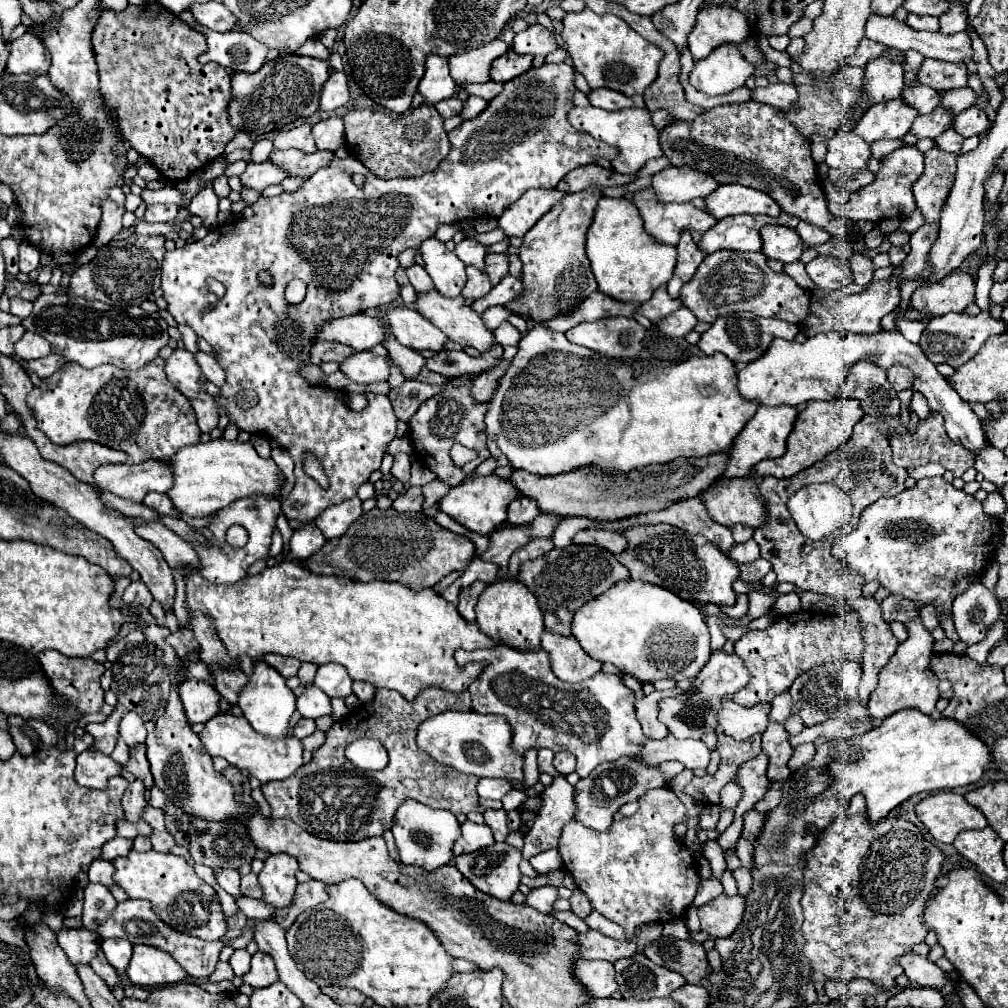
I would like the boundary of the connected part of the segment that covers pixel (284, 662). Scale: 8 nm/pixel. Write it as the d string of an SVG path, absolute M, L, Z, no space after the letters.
M264 655L264 663L274 667L282 677L292 677L300 669L300 661L292 657L282 657L282 655Z

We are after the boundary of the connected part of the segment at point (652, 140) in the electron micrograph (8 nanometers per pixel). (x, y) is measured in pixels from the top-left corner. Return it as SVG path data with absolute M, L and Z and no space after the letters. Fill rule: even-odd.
M572 105L568 111L568 121L574 129L590 133L594 139L604 141L604 143L618 149L616 159L610 161L618 173L634 175L646 165L646 161L662 155L660 143L658 143L658 129L652 127L652 121L648 121L648 109L606 111L600 107L576 107L576 105Z

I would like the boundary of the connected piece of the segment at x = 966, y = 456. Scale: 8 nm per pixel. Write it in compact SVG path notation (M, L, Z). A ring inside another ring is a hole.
M934 411L928 415L928 419L918 421L918 425L912 433L904 433L904 435L892 433L888 439L890 439L890 447L892 447L892 461L904 469L920 467L920 465L928 465L928 463L938 463L944 469L952 471L954 477L962 477L962 473L966 469L974 467L974 463L976 463L976 451L970 451L964 445L952 441L946 435L944 417L940 413L934 413Z

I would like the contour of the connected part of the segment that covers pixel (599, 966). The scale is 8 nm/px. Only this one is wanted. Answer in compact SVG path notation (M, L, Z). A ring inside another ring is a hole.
M578 959L574 975L576 979L580 979L580 983L584 983L586 991L592 997L612 997L618 991L614 965L608 961Z

